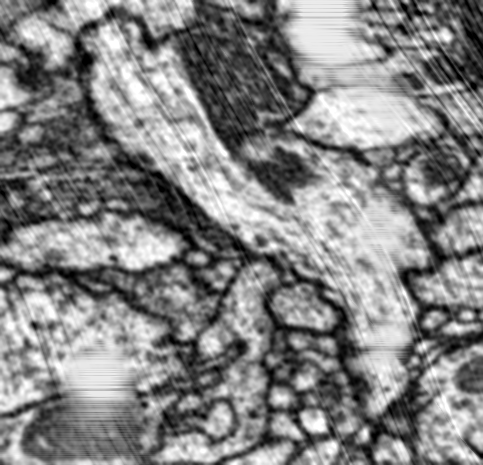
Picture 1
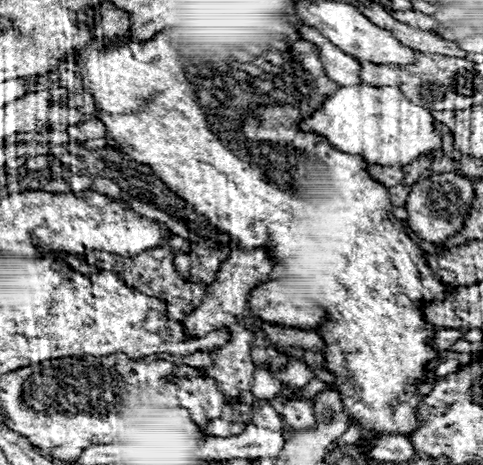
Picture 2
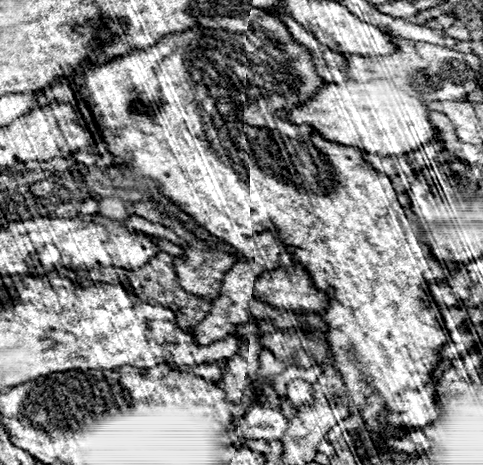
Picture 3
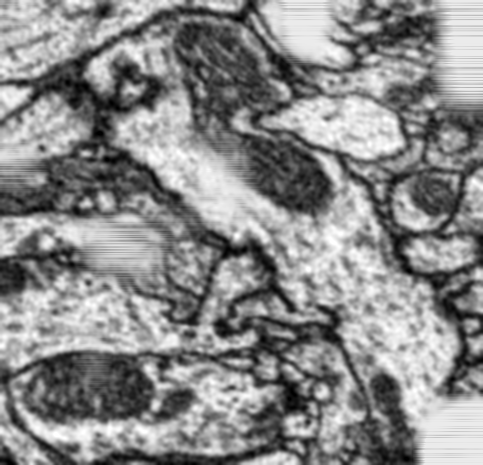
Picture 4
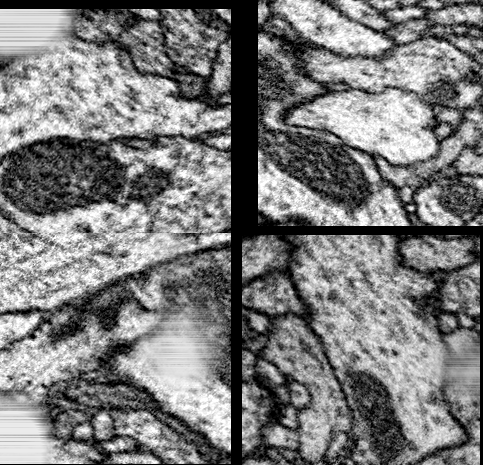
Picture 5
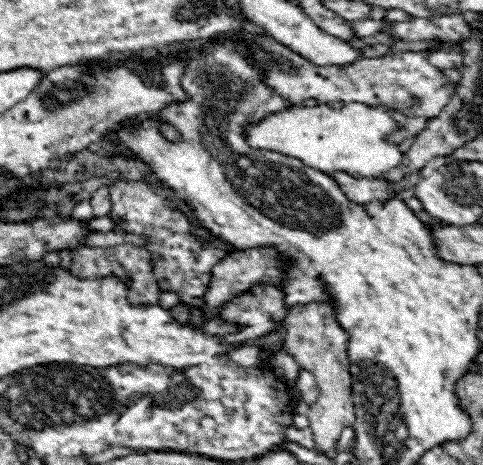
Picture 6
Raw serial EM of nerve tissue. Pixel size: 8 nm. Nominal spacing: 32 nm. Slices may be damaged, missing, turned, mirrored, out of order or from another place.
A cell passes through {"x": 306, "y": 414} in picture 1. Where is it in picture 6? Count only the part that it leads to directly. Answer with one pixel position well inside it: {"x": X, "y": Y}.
{"x": 311, "y": 393}

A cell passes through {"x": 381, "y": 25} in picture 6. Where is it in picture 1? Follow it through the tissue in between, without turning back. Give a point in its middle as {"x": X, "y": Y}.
{"x": 395, "y": 19}

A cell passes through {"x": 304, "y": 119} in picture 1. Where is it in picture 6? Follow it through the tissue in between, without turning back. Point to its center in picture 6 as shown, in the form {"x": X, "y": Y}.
{"x": 352, "y": 140}

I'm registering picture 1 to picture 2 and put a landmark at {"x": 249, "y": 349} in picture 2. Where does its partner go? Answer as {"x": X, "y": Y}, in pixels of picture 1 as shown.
{"x": 265, "y": 357}

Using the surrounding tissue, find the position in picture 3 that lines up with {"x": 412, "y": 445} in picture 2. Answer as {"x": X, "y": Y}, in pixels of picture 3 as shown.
{"x": 424, "y": 436}

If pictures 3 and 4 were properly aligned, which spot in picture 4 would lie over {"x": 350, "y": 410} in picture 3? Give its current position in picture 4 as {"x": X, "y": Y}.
{"x": 371, "y": 413}

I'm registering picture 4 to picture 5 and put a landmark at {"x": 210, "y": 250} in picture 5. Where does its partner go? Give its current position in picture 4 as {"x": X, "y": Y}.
{"x": 202, "y": 14}

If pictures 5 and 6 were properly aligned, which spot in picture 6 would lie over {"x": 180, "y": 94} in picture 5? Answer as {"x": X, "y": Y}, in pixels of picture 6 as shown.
{"x": 169, "y": 323}

